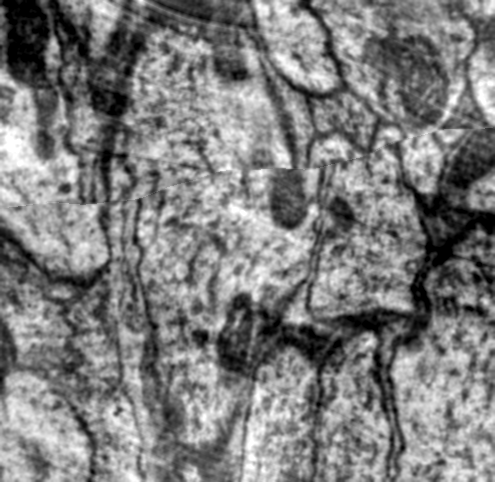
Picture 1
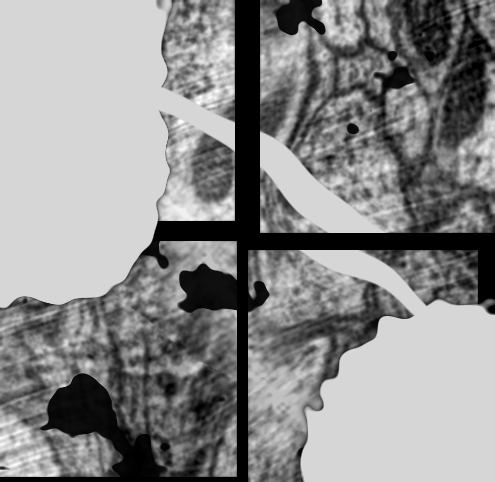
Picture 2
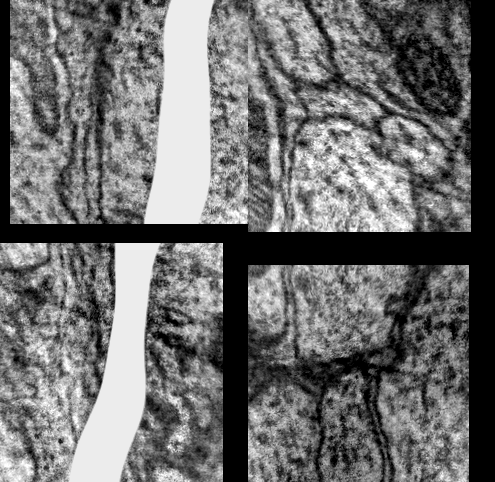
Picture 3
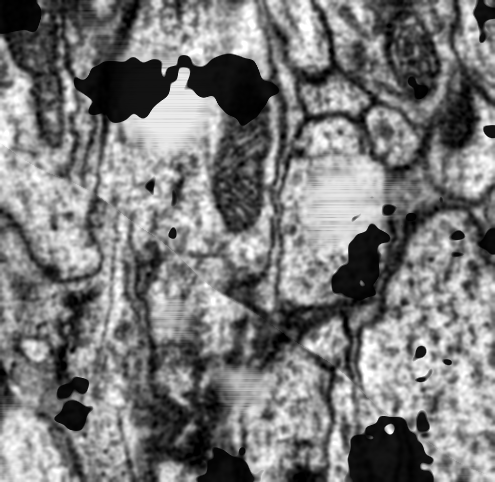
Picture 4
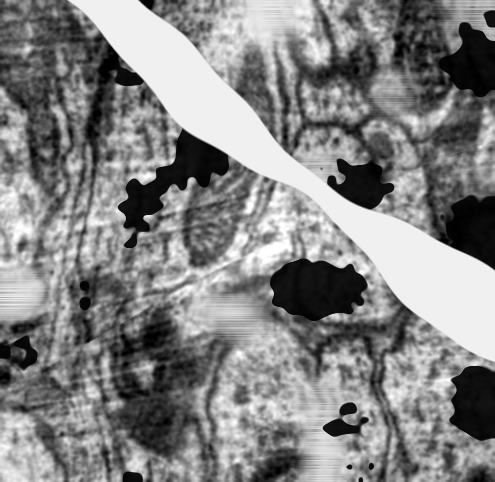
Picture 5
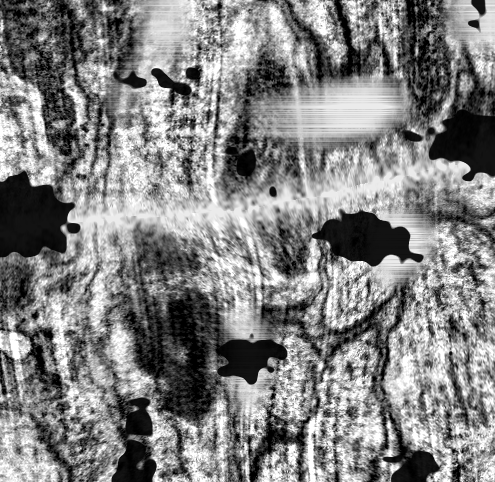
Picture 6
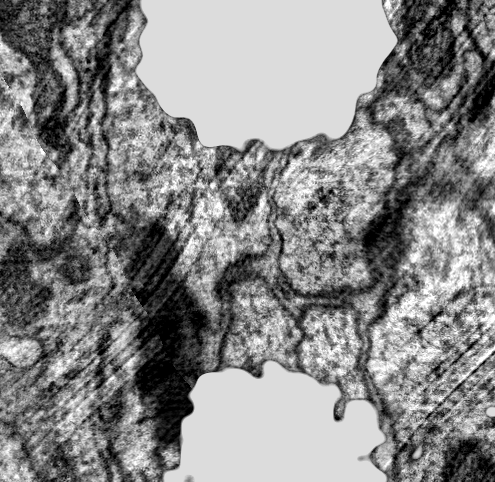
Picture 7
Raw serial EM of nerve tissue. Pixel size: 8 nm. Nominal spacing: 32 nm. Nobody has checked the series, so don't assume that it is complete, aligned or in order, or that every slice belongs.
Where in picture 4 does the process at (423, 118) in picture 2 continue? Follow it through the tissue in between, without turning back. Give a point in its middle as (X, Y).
(394, 140)

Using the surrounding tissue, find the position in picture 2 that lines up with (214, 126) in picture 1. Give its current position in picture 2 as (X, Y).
(206, 83)

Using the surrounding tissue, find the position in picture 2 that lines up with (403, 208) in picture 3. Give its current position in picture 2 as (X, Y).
(391, 189)

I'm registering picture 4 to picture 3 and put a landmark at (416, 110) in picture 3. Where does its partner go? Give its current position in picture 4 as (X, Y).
(397, 99)

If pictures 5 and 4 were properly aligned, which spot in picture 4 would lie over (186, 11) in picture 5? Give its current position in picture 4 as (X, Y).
(168, 24)

